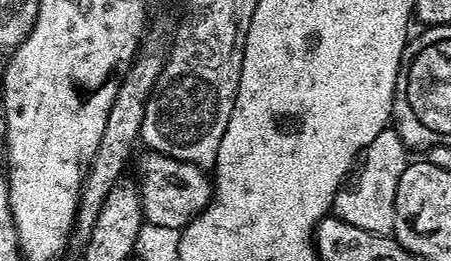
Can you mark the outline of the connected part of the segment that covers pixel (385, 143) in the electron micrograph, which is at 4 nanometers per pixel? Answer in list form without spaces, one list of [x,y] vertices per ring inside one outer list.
[[[394,127],[381,130],[381,134],[377,134],[377,138],[373,138],[373,142],[369,142],[369,146],[365,146],[365,150],[359,153],[355,167],[337,190],[331,204],[333,215],[341,222],[349,222],[349,226],[357,226],[357,230],[378,236],[391,236],[395,231],[397,182],[401,182],[401,174],[405,174],[407,169],[407,156],[409,150],[401,142]]]

